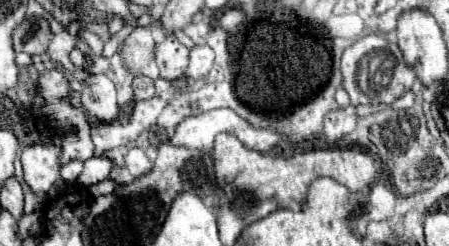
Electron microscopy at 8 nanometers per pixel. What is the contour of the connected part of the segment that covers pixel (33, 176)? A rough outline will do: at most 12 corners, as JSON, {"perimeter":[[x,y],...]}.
{"perimeter":[[59,146],[21,152],[25,184],[45,198],[59,180]]}

